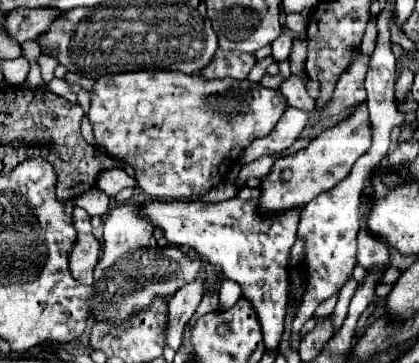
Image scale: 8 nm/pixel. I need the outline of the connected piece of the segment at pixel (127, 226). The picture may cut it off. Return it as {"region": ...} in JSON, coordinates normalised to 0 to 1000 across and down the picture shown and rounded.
{"region":[[[294,559],[265,576],[251,598],[251,636],[246,636],[246,708],[227,736],[227,780],[222,780],[222,818],[217,818],[217,862],[227,884],[260,884],[260,890],[294,890],[322,846],[351,846],[370,818],[403,824],[418,802],[465,774],[480,741],[494,747],[494,796],[513,791],[513,769],[527,752],[527,736],[489,719],[451,719],[446,702],[427,686],[379,680],[365,647],[365,620],[356,603],[337,598],[332,559]]]}

